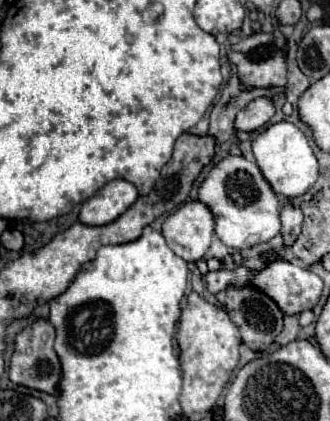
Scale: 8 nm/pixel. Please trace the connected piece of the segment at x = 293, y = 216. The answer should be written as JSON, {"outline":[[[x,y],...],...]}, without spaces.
{"outline":[[[286,202],[280,210],[280,218],[282,218],[282,236],[286,240],[286,244],[292,244],[302,228],[302,210],[292,206],[290,202]]]}

